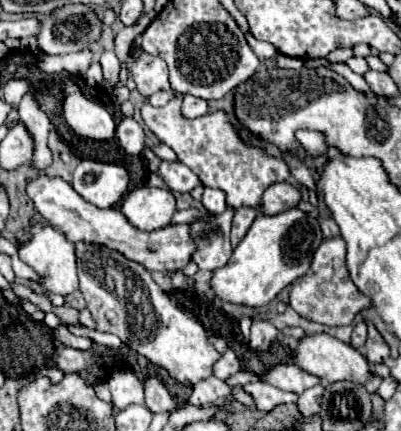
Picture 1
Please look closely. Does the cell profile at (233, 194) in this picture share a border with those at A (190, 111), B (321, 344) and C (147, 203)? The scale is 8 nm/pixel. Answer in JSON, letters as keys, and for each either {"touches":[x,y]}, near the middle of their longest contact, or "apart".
{"A":{"touches":[188,117]},"B":"apart","C":"apart"}

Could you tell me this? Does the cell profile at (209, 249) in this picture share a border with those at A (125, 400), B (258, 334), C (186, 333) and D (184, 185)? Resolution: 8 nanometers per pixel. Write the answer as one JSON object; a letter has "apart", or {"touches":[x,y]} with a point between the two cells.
{"A":"apart","B":"apart","C":"apart","D":"apart"}

